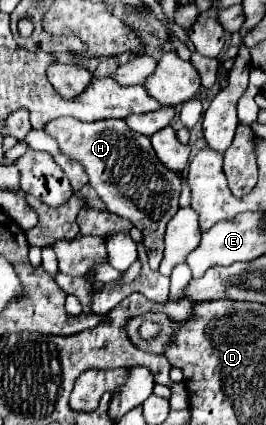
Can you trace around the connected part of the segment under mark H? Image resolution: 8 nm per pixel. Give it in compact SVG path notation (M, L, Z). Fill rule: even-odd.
M57 118L51 124L47 124L45 132L49 132L61 146L61 150L69 156L81 162L89 174L89 186L95 188L99 198L105 202L107 210L127 218L133 222L137 230L143 232L143 244L149 256L149 266L151 270L157 270L163 258L163 234L167 222L177 214L177 200L181 192L181 176L165 168L161 162L157 166L157 156L155 150L149 142L147 136L135 134L125 120L99 120L99 122L81 122L75 118Z

